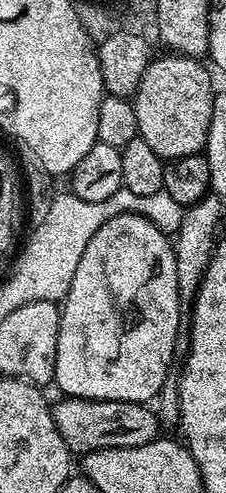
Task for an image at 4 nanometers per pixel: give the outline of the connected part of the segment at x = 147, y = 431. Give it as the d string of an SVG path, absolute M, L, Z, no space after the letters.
M70 397L60 398L60 403L57 402L52 406L51 416L53 417L57 429L61 433L61 437L67 443L67 448L71 450L76 456L82 457L90 453L90 451L96 451L97 449L129 449L130 447L136 447L137 445L149 445L149 441L160 438L161 431L159 431L159 419L150 410L152 409L145 403L130 403L129 401L97 401L96 399L73 399Z

